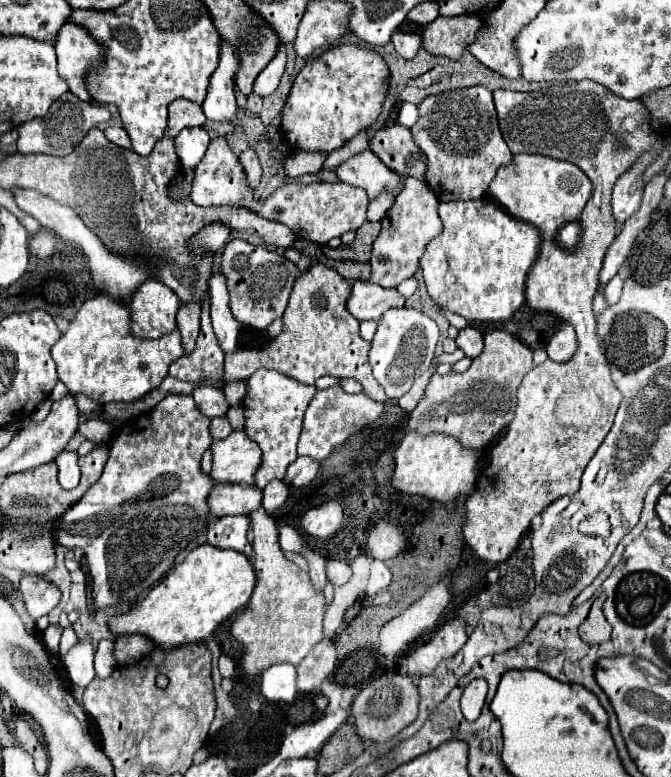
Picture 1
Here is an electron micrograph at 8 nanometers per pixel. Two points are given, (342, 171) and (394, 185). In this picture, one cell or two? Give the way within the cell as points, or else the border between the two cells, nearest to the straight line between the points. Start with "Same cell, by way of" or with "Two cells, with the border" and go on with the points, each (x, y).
Same cell, by way of (354, 181), (361, 178)

